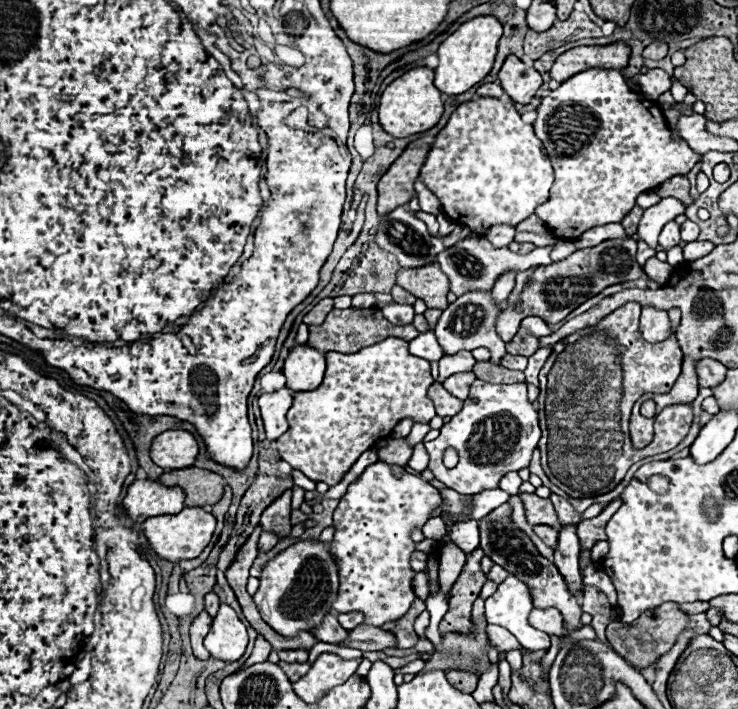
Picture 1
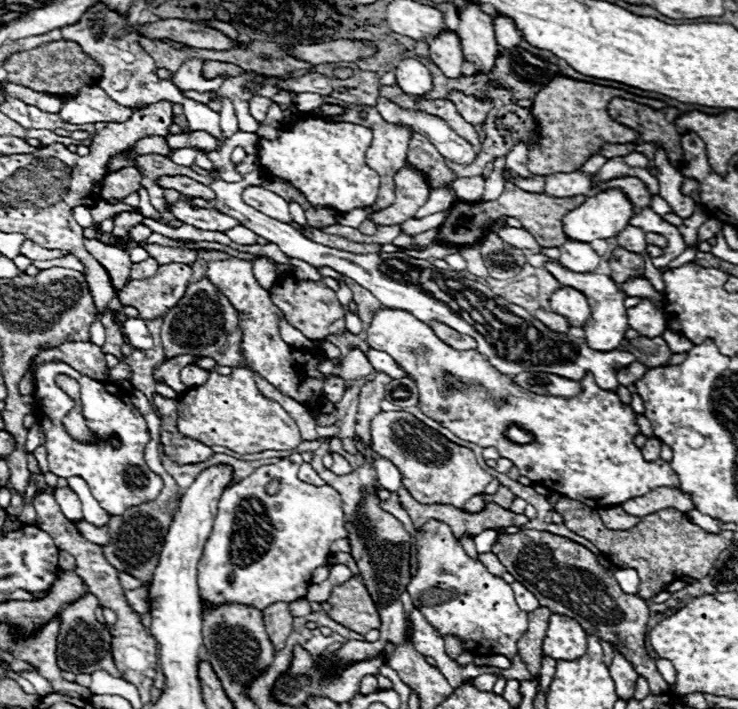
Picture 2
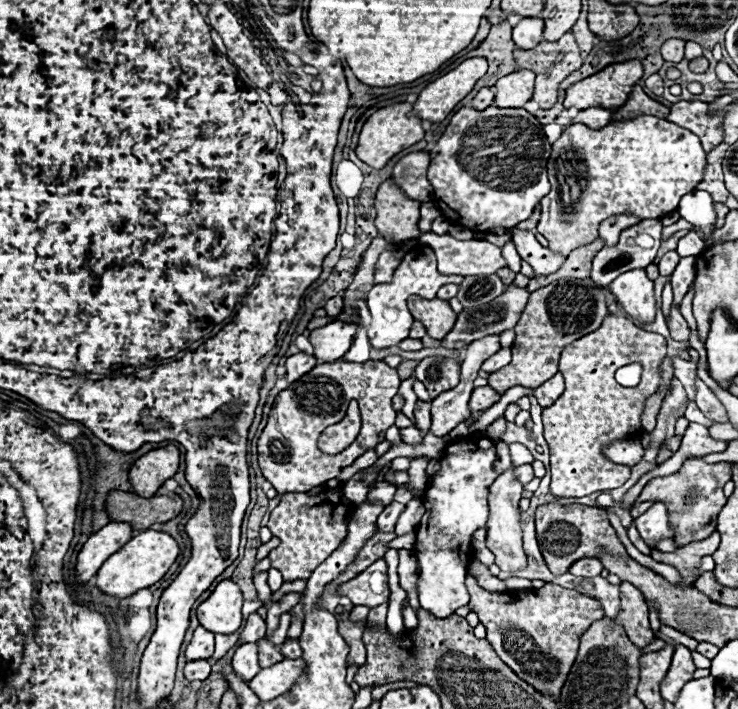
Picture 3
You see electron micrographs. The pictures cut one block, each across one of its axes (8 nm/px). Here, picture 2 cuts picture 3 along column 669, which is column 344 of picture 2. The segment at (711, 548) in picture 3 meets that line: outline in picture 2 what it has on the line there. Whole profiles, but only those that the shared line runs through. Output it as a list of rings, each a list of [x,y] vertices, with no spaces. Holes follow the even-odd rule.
[[[336,552],[336,554],[332,554],[332,562],[334,562],[334,564],[346,564],[346,566],[352,570],[352,574],[358,572],[358,564],[356,564],[354,558],[352,558],[350,554],[346,554],[346,552]]]

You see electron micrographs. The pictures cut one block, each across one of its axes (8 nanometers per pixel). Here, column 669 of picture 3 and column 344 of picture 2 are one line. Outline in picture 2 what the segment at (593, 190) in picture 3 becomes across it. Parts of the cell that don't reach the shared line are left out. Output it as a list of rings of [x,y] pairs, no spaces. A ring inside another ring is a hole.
[[[302,116],[302,118],[294,120],[292,124],[288,124],[286,128],[282,128],[282,130],[278,132],[278,138],[276,138],[276,140],[258,140],[258,152],[256,152],[256,154],[258,154],[258,162],[260,162],[260,168],[262,168],[264,176],[268,176],[268,178],[280,178],[280,180],[290,182],[294,188],[298,188],[298,190],[304,194],[304,198],[306,198],[314,208],[332,208],[332,210],[336,210],[336,212],[344,212],[344,214],[346,214],[346,212],[352,212],[354,208],[368,208],[368,206],[374,206],[374,204],[376,204],[380,176],[378,176],[374,170],[370,170],[370,166],[364,162],[364,154],[366,154],[370,142],[372,142],[372,130],[368,130],[366,126],[352,124],[352,122],[328,122],[328,120],[318,118],[318,116]]]

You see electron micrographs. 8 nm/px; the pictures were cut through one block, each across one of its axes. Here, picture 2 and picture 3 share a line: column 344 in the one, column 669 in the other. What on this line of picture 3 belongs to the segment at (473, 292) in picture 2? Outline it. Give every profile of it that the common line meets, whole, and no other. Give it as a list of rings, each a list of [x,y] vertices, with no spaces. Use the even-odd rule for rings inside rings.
[[[676,250],[664,254],[662,260],[660,260],[660,264],[658,264],[658,268],[660,268],[660,276],[672,276],[672,272],[674,272],[676,266],[678,266],[678,262],[680,262],[680,256],[676,254]]]

